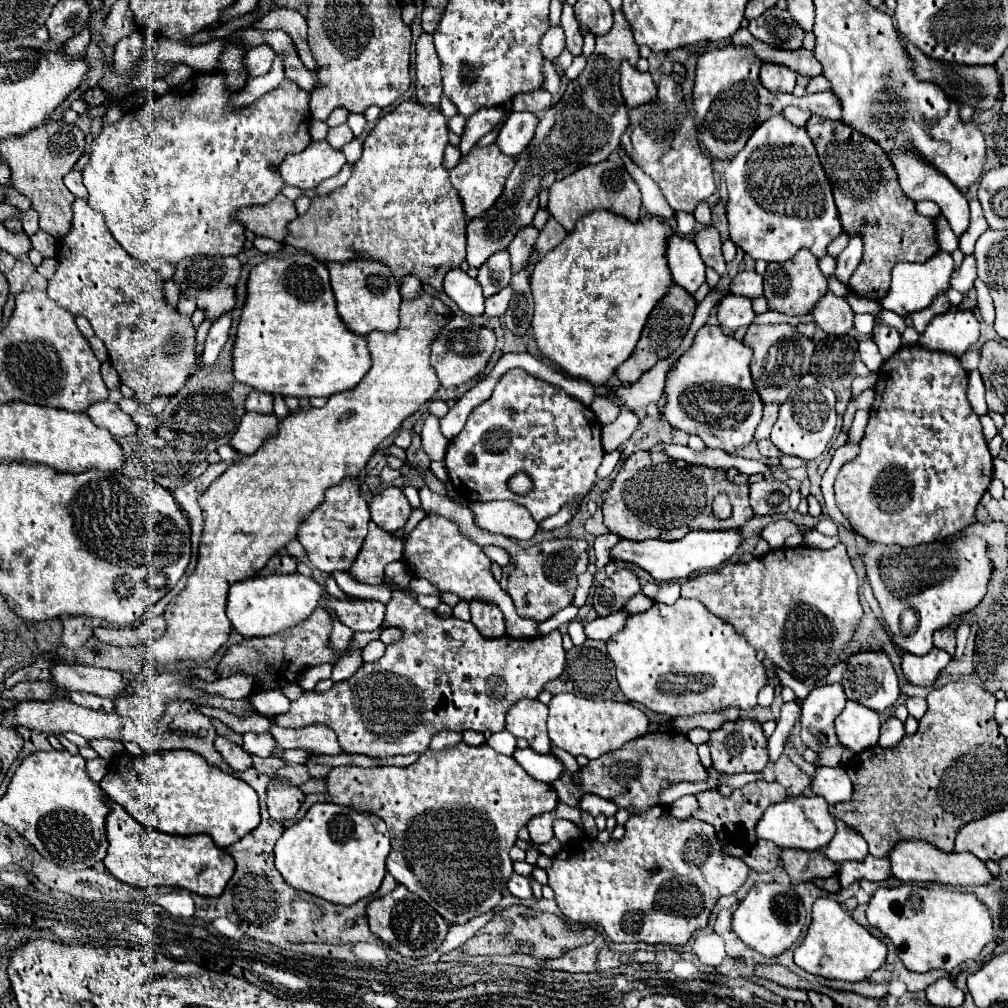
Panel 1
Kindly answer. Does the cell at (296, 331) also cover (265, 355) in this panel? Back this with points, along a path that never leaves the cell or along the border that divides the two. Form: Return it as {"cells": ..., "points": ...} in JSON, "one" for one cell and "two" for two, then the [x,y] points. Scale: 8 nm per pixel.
{"cells":"one","points":[[280,339]]}

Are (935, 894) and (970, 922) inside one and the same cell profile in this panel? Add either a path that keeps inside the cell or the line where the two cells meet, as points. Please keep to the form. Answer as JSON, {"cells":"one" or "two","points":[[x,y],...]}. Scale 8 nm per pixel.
{"cells":"one","points":[[951,910]]}

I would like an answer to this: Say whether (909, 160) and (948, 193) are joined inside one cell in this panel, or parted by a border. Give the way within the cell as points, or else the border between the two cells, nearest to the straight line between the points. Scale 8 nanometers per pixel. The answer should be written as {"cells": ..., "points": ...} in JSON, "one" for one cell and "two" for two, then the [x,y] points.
{"cells":"one","points":[[932,172]]}

